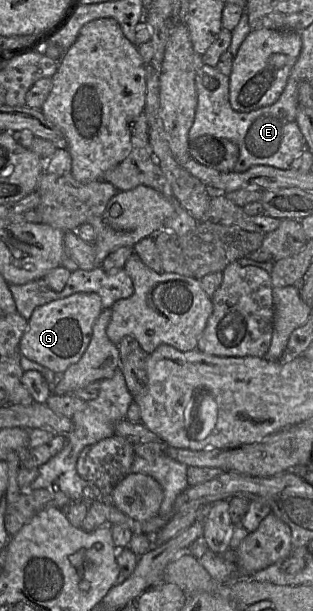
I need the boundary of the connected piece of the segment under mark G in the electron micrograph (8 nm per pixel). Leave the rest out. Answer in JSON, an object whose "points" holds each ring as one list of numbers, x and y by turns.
{"points":[[93,292,75,293,37,307,27,321,27,329,20,340,21,355,48,368,56,375,61,375,70,365,78,362,87,349,91,340,93,325,103,309,101,297]]}

